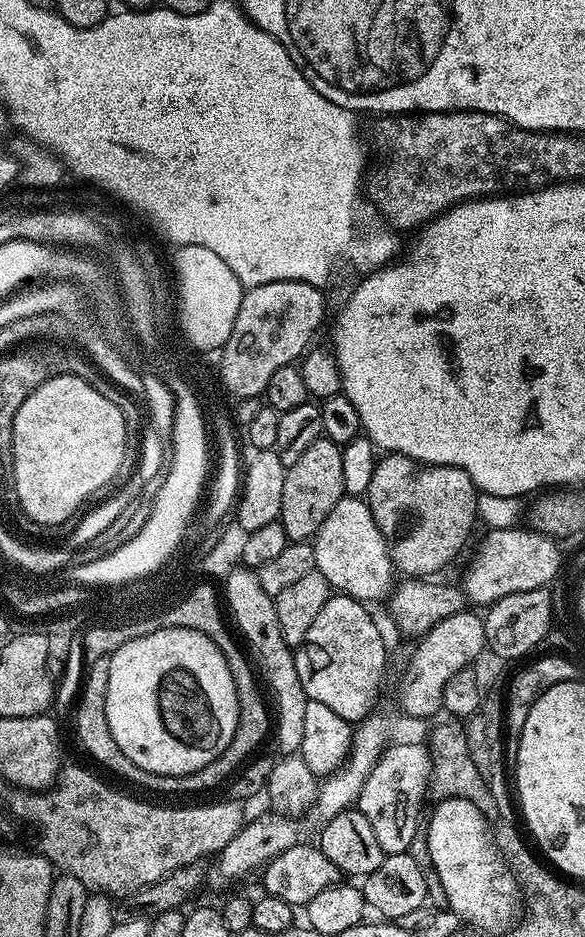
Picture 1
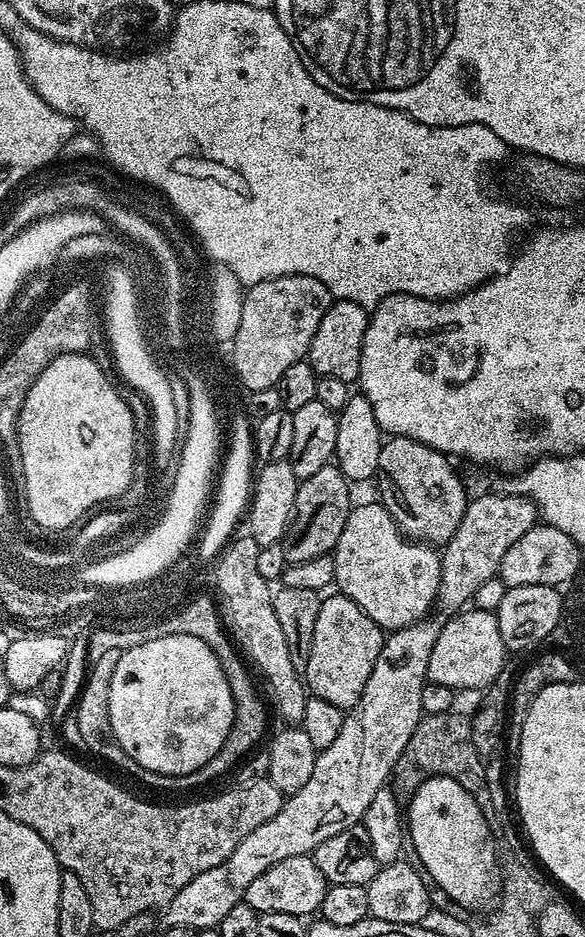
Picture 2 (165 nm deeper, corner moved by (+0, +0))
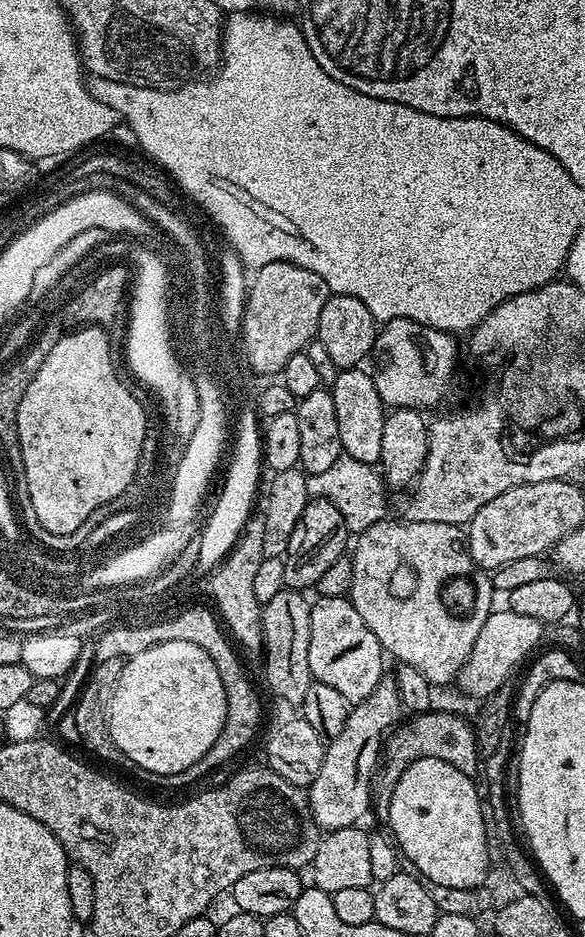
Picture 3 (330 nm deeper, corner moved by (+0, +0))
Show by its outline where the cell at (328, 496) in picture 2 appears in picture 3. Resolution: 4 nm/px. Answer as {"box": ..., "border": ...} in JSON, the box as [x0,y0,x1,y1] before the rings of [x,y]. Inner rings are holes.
{"box":[283,499,350,590],"border":[[[309,499],[306,510],[302,510],[302,518],[298,518],[298,526],[294,526],[294,534],[290,534],[290,546],[283,557],[285,585],[297,590],[315,589],[318,578],[322,578],[326,569],[334,566],[334,562],[345,555],[344,543],[348,539],[350,540],[350,533],[347,524],[334,502]]]}

